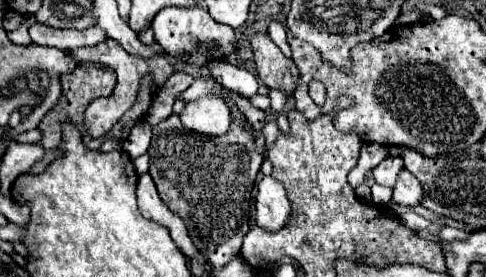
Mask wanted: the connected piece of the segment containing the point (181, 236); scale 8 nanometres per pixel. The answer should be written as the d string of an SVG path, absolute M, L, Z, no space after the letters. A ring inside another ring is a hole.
M149 174L139 176L139 182L137 182L137 204L139 204L139 210L141 210L141 214L145 218L161 222L163 226L169 228L173 240L177 242L179 250L185 256L195 258L195 256L201 254L197 250L197 246L193 246L193 240L189 238L189 234L187 234L185 224L181 222L181 218L177 218L177 214L173 214L171 210L167 210L165 202L161 202L161 198L157 194L157 188L153 186L153 178Z

